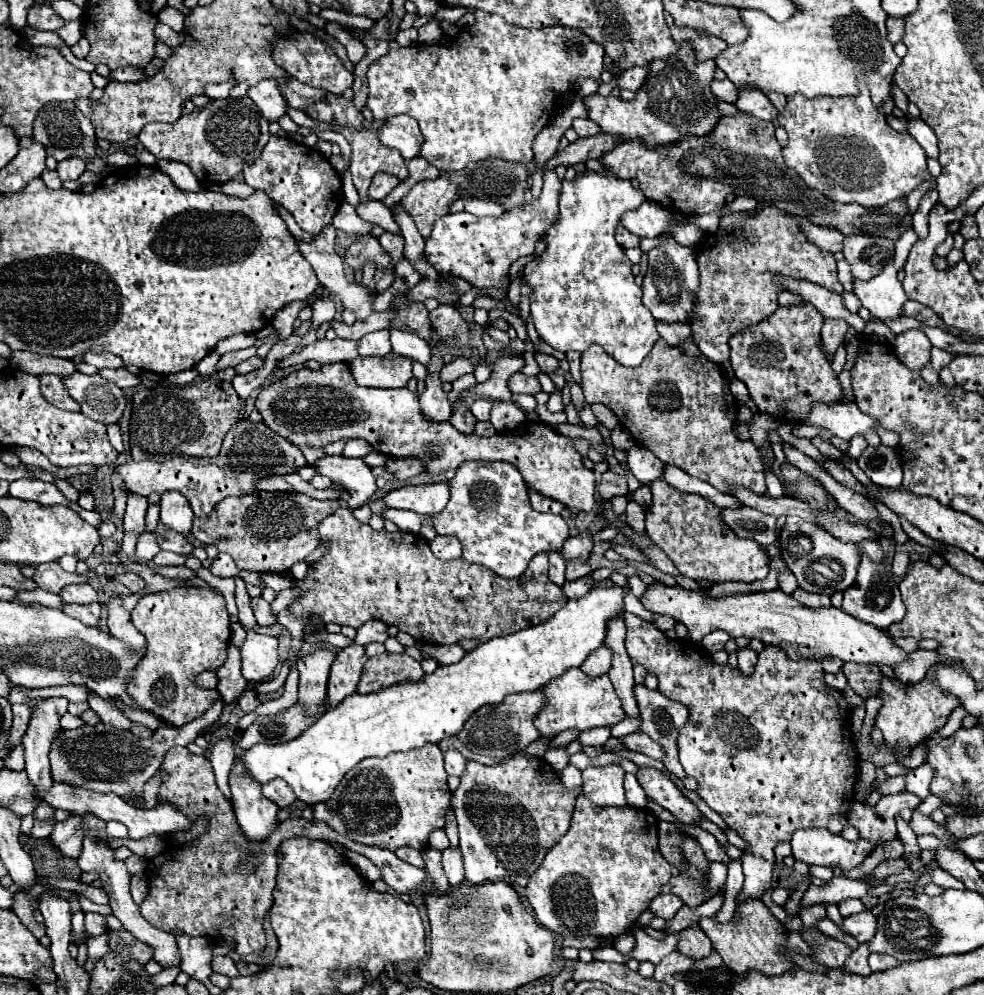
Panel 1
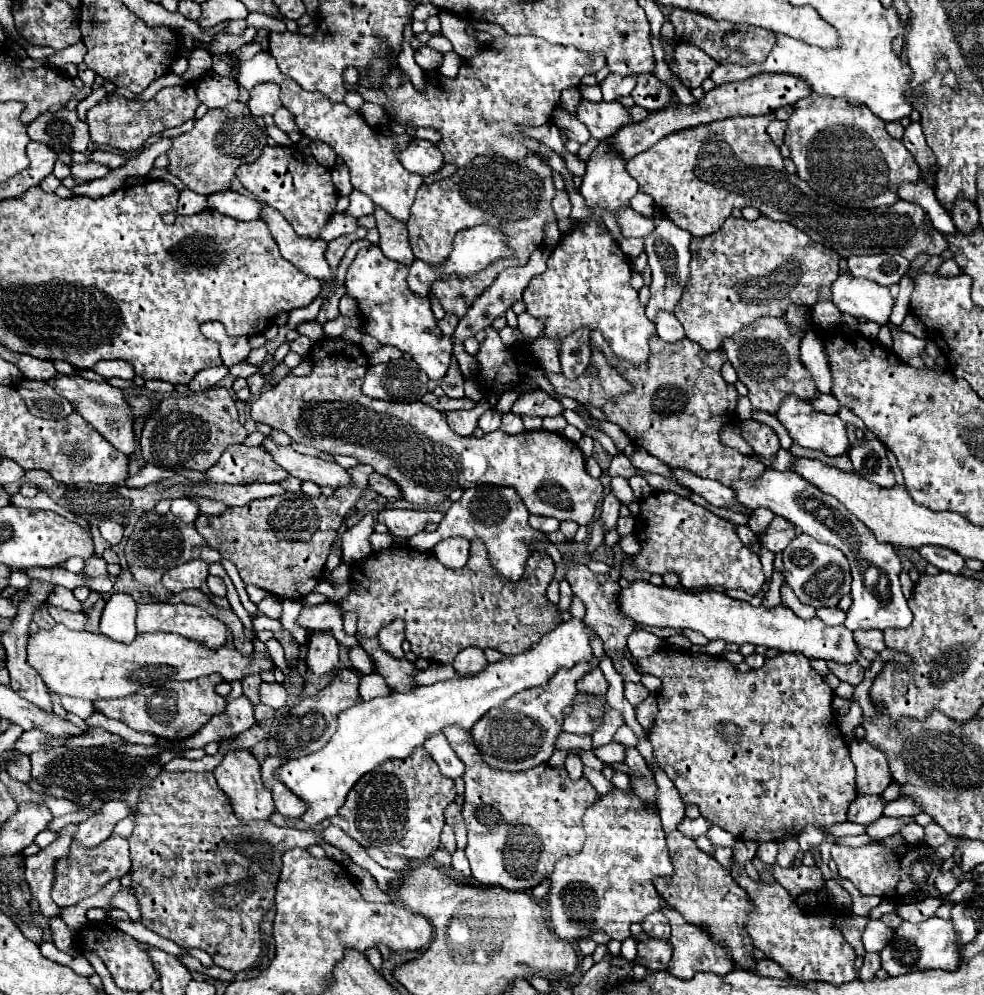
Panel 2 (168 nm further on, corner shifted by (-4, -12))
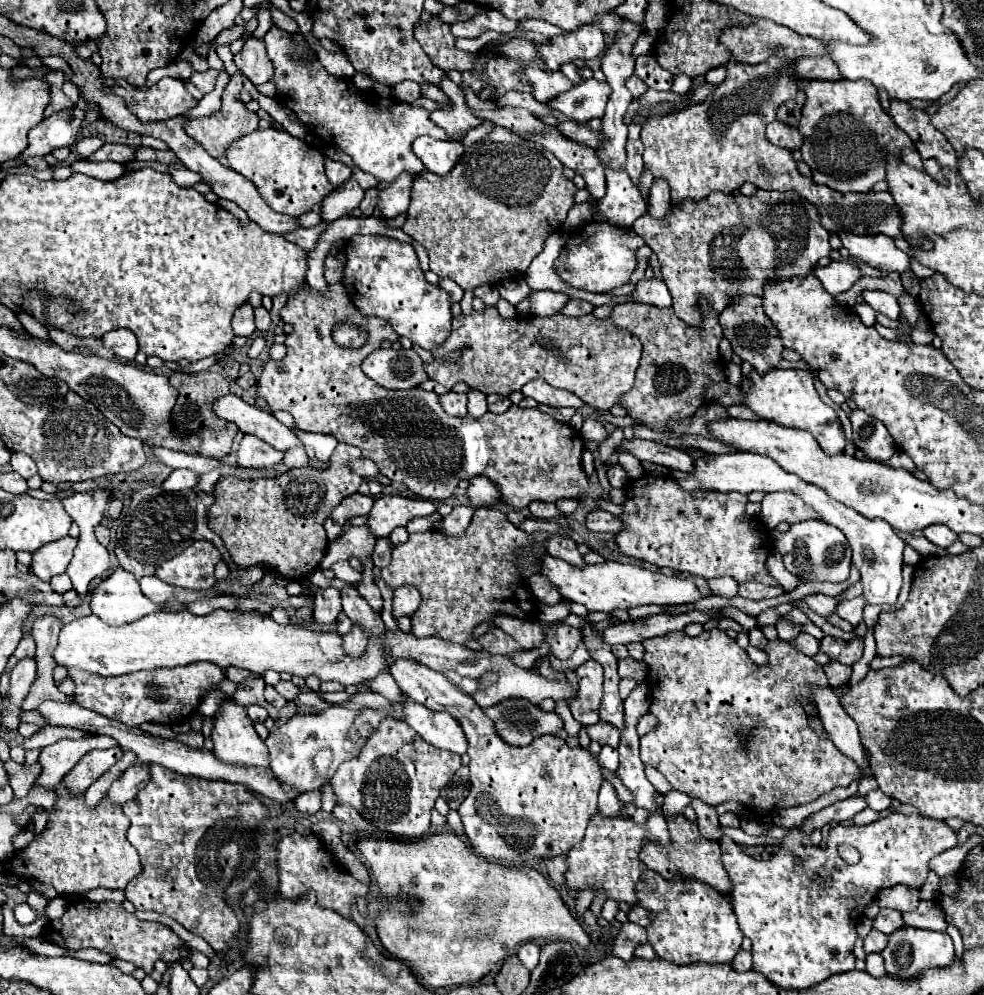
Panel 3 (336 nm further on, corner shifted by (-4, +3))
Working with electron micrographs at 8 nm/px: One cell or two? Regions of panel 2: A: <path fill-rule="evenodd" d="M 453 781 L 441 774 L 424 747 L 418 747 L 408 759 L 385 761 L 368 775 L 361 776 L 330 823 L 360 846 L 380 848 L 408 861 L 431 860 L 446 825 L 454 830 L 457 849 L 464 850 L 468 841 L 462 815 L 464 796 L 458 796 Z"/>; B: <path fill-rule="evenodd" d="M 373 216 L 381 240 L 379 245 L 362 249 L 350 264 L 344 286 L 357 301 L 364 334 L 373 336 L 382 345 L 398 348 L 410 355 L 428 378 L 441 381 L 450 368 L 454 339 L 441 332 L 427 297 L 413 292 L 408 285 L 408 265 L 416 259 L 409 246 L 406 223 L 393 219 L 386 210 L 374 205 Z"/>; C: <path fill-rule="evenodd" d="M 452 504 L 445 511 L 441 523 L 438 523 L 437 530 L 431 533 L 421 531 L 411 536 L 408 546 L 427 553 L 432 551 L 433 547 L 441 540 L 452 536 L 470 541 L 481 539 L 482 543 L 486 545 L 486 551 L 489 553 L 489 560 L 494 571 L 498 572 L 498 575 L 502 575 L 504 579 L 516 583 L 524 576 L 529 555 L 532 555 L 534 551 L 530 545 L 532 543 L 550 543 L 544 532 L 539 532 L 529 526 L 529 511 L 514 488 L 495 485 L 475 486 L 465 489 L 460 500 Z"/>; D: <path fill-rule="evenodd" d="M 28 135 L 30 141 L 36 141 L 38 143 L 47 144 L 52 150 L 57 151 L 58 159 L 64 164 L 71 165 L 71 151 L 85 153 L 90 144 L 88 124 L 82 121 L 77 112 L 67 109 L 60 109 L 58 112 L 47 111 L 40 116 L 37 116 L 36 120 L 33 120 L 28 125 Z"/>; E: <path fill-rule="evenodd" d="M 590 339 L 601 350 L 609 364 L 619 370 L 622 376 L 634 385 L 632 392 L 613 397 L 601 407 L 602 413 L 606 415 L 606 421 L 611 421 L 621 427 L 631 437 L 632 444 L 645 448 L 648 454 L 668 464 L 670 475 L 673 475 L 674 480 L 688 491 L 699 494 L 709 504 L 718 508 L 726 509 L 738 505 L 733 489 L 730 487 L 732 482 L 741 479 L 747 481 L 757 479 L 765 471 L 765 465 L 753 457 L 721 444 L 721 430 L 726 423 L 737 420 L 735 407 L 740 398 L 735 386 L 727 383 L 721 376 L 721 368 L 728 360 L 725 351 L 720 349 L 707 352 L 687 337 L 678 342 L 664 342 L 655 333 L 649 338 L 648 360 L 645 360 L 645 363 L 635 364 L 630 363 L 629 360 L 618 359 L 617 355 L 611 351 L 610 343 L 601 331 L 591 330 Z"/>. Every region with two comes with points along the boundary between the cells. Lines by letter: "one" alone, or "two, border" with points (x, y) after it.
A: two, border (457, 794), (444, 808), (443, 816), (446, 824)
B: two, border (379, 245), (378, 247), (390, 259), (395, 259), (407, 265)
C: one
D: one
E: two, border (668, 466), (681, 467), (701, 477), (716, 479), (729, 486)

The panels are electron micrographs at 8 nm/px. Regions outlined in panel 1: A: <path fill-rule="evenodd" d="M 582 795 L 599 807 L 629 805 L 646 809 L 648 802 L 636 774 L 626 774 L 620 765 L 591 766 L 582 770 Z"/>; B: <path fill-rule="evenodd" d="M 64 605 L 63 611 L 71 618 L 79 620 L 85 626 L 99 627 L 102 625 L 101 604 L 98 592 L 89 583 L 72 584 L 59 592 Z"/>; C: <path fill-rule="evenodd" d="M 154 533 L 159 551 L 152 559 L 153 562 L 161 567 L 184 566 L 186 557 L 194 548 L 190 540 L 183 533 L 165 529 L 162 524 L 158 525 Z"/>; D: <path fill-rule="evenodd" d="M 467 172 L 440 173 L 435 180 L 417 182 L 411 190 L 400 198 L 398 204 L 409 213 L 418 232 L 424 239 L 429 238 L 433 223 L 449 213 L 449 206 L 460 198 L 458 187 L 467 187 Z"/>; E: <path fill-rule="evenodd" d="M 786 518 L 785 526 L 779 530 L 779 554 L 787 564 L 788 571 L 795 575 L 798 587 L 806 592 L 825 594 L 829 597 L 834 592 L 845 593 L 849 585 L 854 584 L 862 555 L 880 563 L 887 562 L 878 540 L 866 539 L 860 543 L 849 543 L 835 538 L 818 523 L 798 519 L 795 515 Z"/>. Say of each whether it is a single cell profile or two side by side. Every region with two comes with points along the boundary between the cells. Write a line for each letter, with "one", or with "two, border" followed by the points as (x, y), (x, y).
A: two, border (626, 774), (623, 777), (623, 787), (627, 804)
B: two, border (64, 603), (81, 604), (98, 603)
C: two, border (159, 550), (170, 550), (180, 553), (185, 557)
D: one
E: one

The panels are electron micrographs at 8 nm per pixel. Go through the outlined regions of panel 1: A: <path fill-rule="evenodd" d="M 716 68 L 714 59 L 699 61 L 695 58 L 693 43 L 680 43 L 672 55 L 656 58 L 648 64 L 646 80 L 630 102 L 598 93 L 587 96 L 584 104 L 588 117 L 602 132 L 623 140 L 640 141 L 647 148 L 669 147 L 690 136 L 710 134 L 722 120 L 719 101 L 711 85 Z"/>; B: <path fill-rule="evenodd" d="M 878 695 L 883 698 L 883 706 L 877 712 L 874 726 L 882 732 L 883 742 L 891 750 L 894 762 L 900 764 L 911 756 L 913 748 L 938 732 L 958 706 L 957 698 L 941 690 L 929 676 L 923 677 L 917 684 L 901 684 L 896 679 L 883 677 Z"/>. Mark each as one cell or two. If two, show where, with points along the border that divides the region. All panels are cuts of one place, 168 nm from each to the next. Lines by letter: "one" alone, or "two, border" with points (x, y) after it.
A: one
B: one

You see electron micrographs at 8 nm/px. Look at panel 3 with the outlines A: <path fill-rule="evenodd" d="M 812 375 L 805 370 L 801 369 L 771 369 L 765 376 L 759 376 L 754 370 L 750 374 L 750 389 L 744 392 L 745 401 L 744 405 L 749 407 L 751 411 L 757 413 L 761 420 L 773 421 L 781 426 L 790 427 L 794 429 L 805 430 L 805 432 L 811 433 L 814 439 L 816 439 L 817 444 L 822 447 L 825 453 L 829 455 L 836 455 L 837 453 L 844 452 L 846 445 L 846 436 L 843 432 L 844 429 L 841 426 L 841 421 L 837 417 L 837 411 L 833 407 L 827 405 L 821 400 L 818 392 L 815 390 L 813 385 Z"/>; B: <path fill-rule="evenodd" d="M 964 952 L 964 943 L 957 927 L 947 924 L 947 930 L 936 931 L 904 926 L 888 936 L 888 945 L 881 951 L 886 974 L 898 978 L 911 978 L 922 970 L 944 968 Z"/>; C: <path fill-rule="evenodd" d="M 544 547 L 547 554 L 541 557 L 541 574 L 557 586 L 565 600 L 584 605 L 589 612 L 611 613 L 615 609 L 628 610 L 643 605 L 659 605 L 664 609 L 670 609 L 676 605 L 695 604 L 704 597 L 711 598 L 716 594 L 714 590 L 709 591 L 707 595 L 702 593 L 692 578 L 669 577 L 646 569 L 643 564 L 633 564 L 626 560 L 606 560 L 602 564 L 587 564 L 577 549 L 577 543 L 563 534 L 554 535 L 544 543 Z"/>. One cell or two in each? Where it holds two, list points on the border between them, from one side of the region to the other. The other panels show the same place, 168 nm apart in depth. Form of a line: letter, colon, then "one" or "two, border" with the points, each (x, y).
A: one
B: two, border (946, 930), (953, 946), (953, 952), (956, 955)
C: two, border (547, 554), (561, 558), (578, 568), (587, 566)

